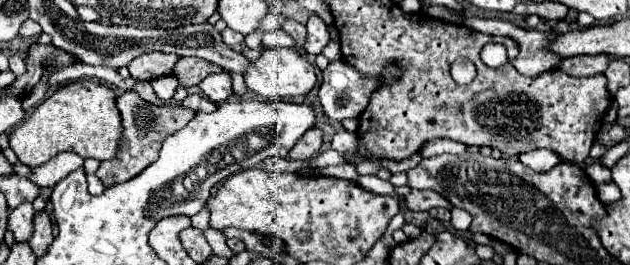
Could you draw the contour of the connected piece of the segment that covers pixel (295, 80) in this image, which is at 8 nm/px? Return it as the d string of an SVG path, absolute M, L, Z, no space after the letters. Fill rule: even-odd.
M263 49L259 61L251 63L245 73L245 83L251 91L265 99L289 99L289 97L305 97L315 87L317 77L313 65L297 51L297 49Z

